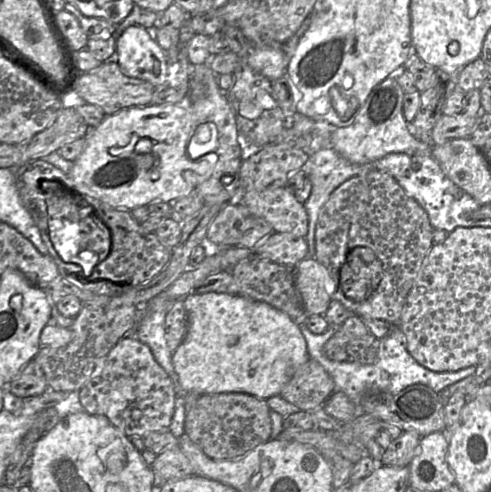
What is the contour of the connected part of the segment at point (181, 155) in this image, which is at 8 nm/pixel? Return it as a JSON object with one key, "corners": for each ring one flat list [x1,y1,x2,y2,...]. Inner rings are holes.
{"corners":[[188,99,179,103,149,104,121,109,107,115,98,126,88,127,84,137,85,147,66,174,81,191,115,208,132,210,155,202,172,204,207,180,218,160,217,149,195,160,188,157,187,146,196,128,195,115]]}

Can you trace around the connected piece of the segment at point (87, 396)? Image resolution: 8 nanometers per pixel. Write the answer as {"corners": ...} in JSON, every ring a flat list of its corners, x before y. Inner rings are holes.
{"corners":[[134,333,124,336,114,345,94,375,78,392,78,401,84,411,92,415,107,417,115,427,128,437,144,437,150,432,169,430,176,397,171,378,156,361,149,346,141,342]]}

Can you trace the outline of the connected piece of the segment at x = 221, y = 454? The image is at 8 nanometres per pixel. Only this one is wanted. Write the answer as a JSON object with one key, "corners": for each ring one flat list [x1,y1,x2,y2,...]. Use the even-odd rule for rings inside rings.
{"corners":[[238,392,203,394,186,411,184,433,213,460,237,459,270,440,270,411,265,399,253,395]]}

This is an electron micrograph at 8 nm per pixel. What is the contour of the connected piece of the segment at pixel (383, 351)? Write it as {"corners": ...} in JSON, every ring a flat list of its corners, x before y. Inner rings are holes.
{"corners":[[331,300,326,313,323,315,330,325,324,333,314,334,309,331,305,324,299,325,299,329,306,341,309,357,321,364,332,377,335,391,341,391,348,396,355,406,355,417,365,414,360,404,362,394,367,388,379,388,382,391,396,394,409,385,423,384,439,393,444,388,475,374,475,366,469,366,458,371,436,372,420,365,408,352,405,336,398,324,393,324,390,332,380,339,378,359,374,364,341,362,327,358,324,354,324,345,335,334,335,328,331,326,341,326,347,318,353,315,354,313,346,309,339,301]]}

